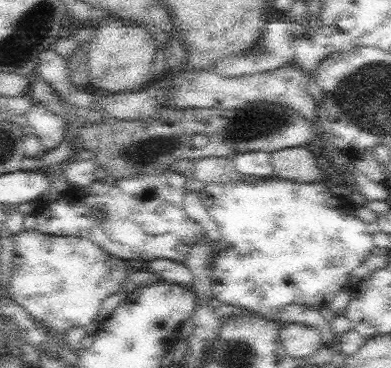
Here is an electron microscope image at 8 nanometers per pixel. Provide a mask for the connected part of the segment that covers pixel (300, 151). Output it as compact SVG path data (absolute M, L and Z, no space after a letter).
M292 147L271 154L274 174L284 180L320 180L322 162L308 148Z

